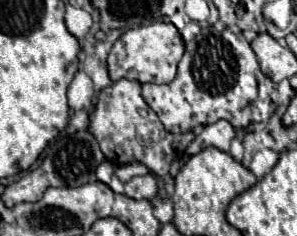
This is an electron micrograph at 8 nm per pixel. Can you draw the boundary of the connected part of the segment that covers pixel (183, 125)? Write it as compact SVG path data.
M207 26L187 44L179 62L177 78L169 84L143 84L143 98L155 110L163 126L181 134L217 120L231 122L233 128L245 128L251 122L265 122L279 106L275 84L259 70L257 58L243 34Z

